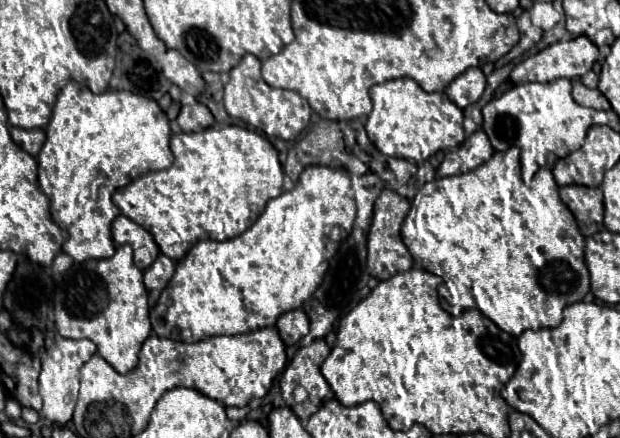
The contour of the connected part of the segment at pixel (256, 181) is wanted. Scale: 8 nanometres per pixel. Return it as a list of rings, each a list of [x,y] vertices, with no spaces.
[[[227,125],[197,133],[177,133],[171,137],[171,151],[175,161],[167,171],[149,171],[137,177],[113,193],[113,203],[125,217],[145,227],[153,235],[161,253],[173,261],[181,261],[185,253],[201,239],[225,241],[241,235],[265,211],[267,201],[283,193],[283,167],[279,163],[277,149],[253,129]]]

